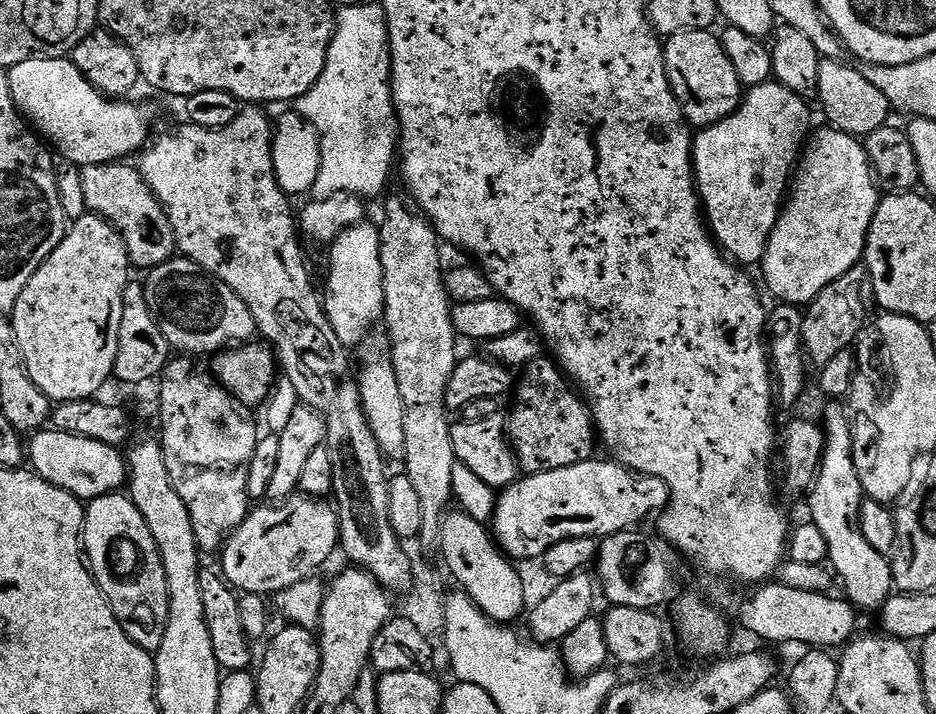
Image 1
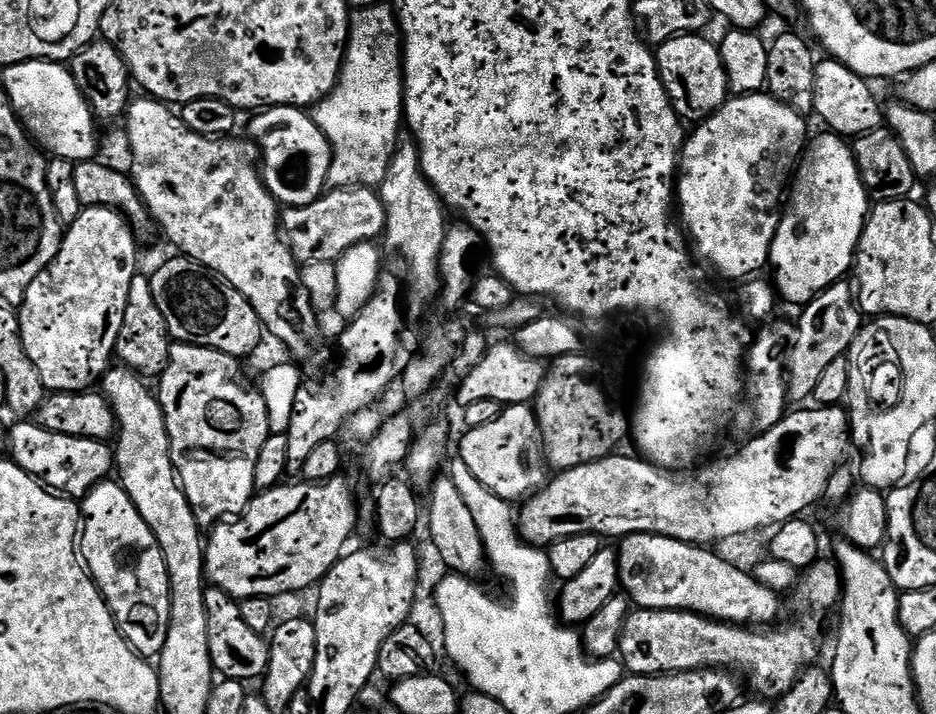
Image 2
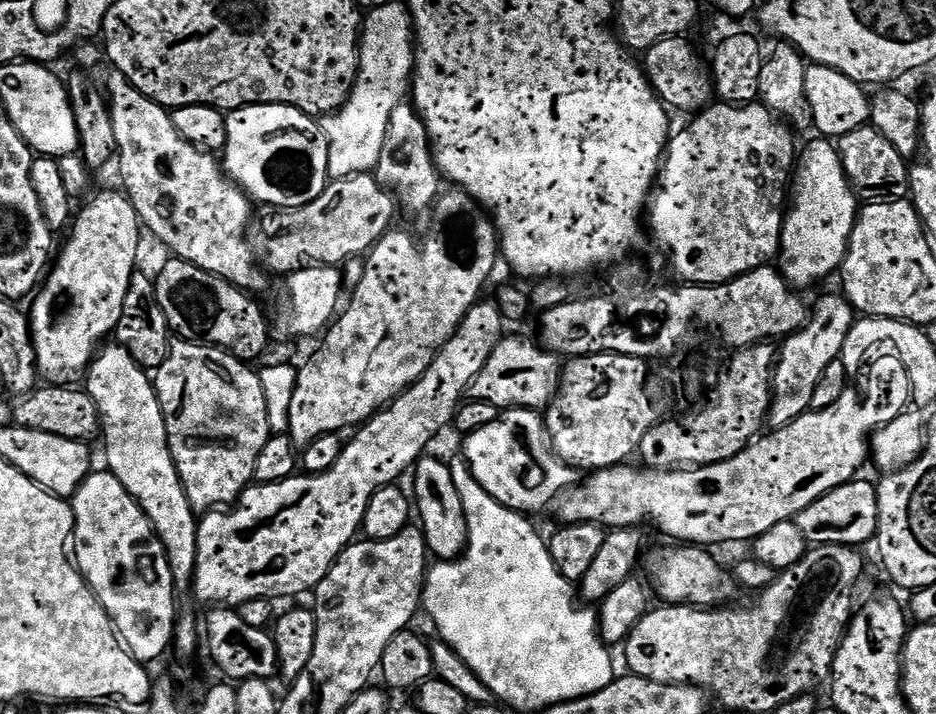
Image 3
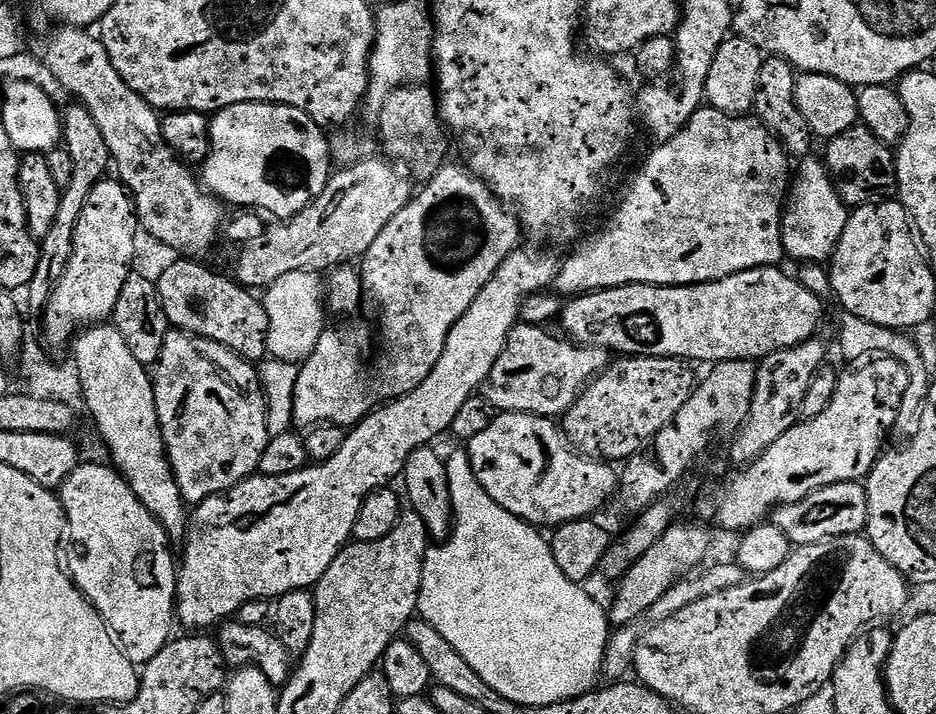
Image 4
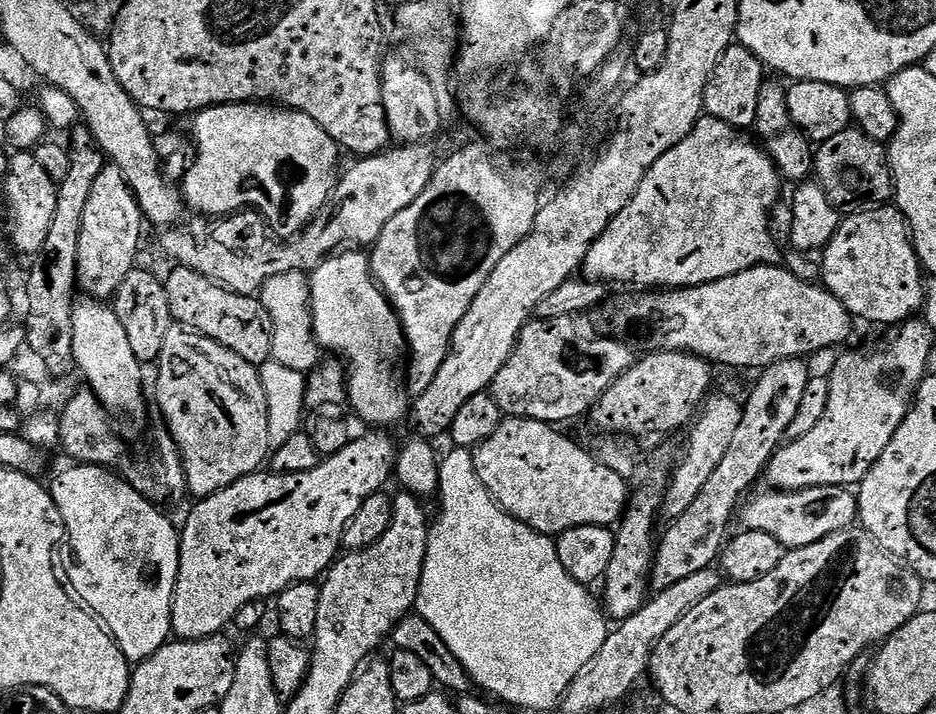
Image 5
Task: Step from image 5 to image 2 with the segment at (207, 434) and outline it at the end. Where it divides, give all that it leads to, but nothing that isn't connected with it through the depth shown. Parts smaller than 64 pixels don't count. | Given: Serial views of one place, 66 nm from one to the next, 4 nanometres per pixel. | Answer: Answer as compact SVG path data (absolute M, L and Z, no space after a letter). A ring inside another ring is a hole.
M176 342L169 347L168 365L158 377L158 399L170 438L170 454L176 467L176 479L184 489L194 518L204 530L247 512L248 503L257 491L254 466L258 466L258 454L270 435L268 408L262 392L255 387L244 389L228 378L235 374L236 364L233 357L217 348L198 348L195 344Z

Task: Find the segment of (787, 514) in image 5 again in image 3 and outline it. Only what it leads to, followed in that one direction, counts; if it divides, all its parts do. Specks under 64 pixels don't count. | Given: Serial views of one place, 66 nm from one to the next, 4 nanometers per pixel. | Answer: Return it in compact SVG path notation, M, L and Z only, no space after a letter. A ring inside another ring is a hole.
M857 478L842 487L827 492L818 498L806 510L802 510L794 517L798 530L808 540L809 545L817 544L846 544L861 546L875 541L878 530L878 494L873 481Z

